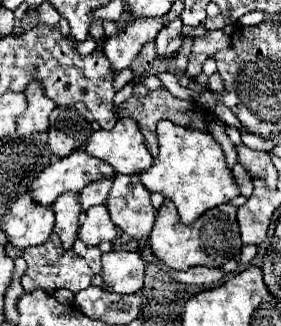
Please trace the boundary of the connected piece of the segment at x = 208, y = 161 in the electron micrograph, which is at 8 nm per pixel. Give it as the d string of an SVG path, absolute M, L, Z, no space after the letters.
M168 120L160 122L156 132L160 152L154 164L142 174L142 184L148 186L150 192L162 192L170 198L184 224L190 224L208 208L230 202L240 194L240 186L226 164L224 150L210 132L180 128Z

